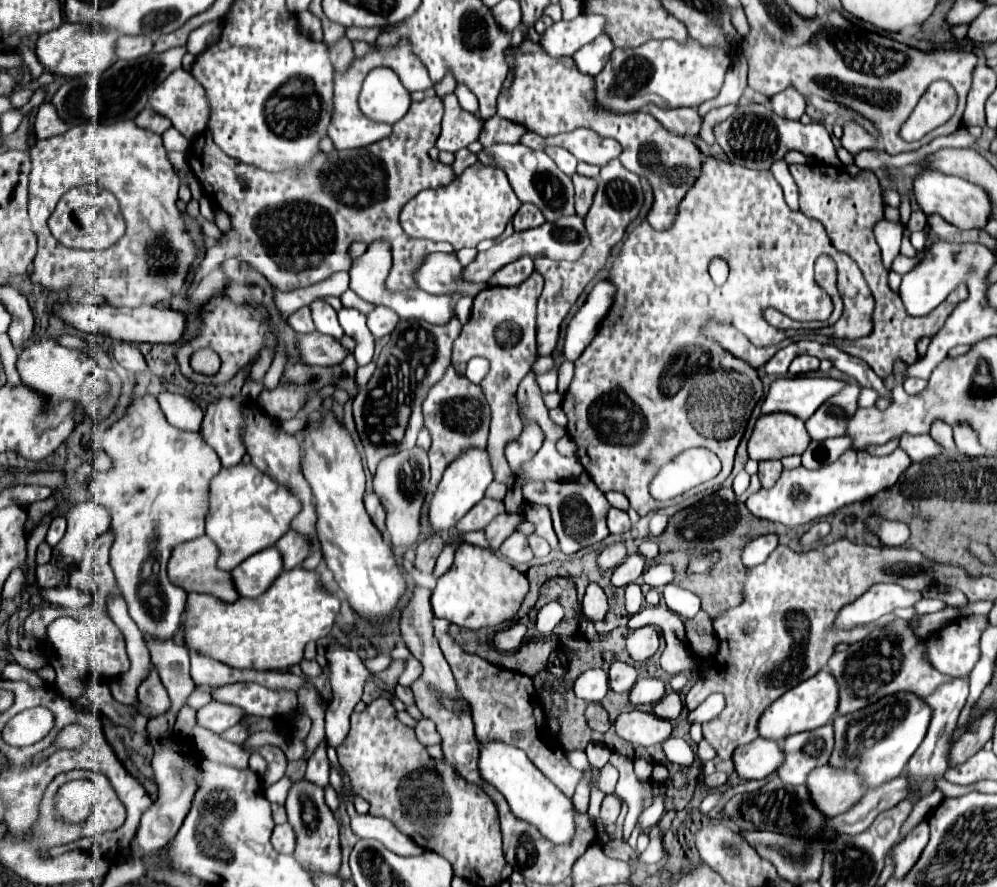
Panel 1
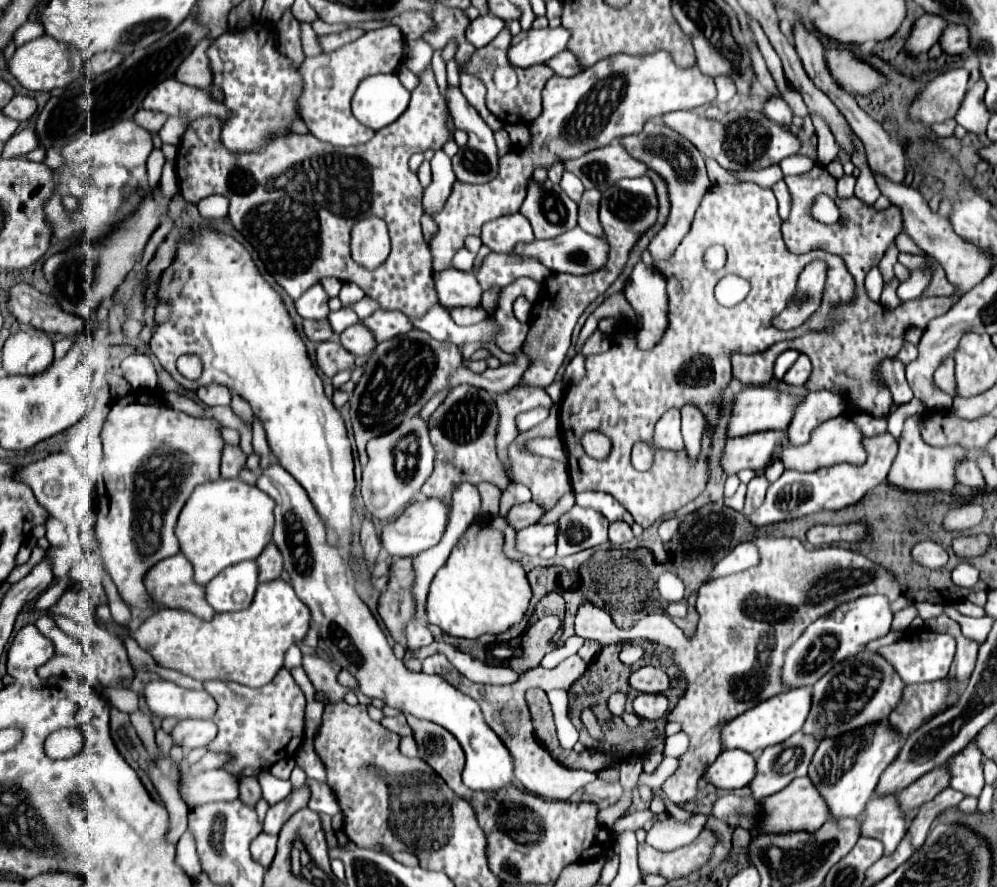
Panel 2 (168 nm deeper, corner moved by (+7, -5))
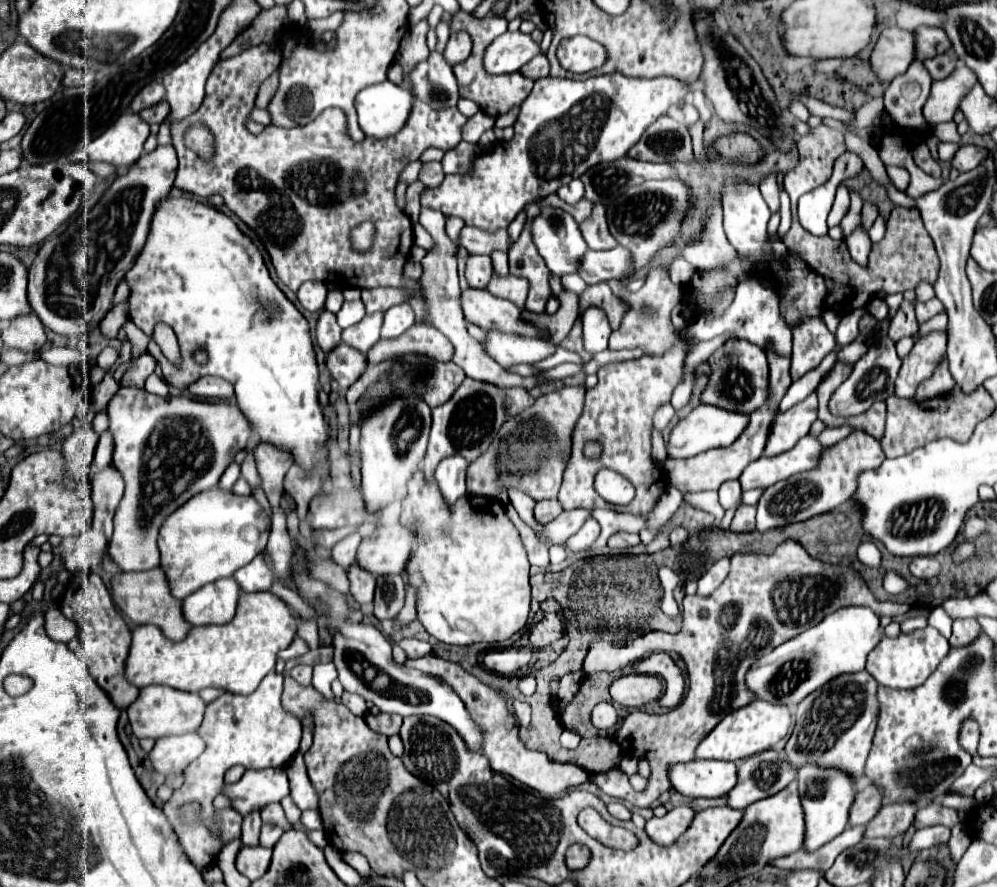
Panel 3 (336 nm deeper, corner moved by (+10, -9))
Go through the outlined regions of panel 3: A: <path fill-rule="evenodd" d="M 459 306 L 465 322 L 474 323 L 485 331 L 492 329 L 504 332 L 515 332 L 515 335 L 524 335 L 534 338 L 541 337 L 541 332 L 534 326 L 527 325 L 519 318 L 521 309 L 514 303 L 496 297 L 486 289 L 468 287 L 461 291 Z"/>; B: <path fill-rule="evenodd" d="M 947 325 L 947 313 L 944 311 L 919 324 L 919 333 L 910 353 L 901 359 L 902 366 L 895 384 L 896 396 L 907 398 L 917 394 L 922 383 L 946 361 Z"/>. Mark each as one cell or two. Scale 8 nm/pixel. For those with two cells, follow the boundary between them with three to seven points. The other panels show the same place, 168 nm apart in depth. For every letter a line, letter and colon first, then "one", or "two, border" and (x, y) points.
A: one
B: two, border (945, 331), (930, 331), (921, 334), (917, 338)

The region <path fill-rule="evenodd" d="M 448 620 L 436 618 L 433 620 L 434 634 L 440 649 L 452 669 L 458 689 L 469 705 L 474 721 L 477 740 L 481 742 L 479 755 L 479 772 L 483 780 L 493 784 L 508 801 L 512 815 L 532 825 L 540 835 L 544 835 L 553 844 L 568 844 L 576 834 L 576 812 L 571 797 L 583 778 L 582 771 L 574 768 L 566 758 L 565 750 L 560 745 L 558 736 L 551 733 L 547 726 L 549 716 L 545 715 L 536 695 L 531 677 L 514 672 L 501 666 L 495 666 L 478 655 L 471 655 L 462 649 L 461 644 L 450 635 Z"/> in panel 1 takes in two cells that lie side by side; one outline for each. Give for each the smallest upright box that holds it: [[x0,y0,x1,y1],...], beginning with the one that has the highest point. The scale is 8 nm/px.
[[434,617,583,797],[479,742,576,844]]

